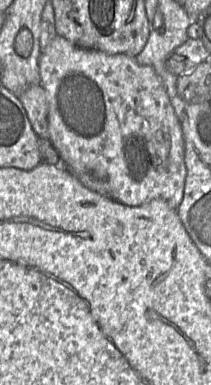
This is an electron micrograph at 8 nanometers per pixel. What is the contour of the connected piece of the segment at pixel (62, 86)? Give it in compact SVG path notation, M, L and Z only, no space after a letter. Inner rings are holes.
M56 35L41 54L39 72L39 84L44 88L48 99L49 140L59 154L60 165L69 171L85 171L94 173L100 178L105 178L109 184L112 198L125 205L140 206L154 199L163 199L170 207L174 209L178 208L183 199L187 174L183 131L162 80L153 67L141 65L135 57L125 54L109 54L102 51L84 49Z

